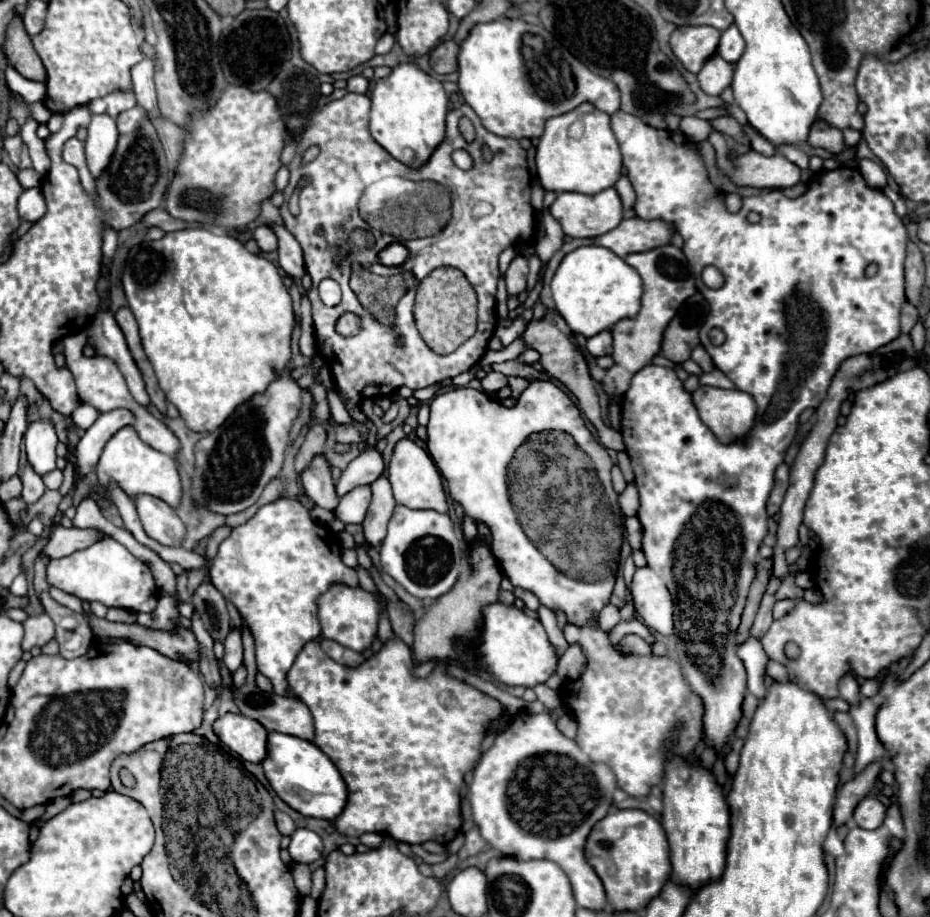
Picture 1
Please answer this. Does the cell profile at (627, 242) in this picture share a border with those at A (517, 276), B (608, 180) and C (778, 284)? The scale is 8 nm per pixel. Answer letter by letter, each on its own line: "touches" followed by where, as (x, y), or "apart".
A: apart
B: apart
C: touches (656, 219)

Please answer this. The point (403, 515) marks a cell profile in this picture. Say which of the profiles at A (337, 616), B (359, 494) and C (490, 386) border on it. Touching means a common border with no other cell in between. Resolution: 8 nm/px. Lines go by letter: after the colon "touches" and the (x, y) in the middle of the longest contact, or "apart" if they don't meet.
A: apart
B: apart
C: apart

